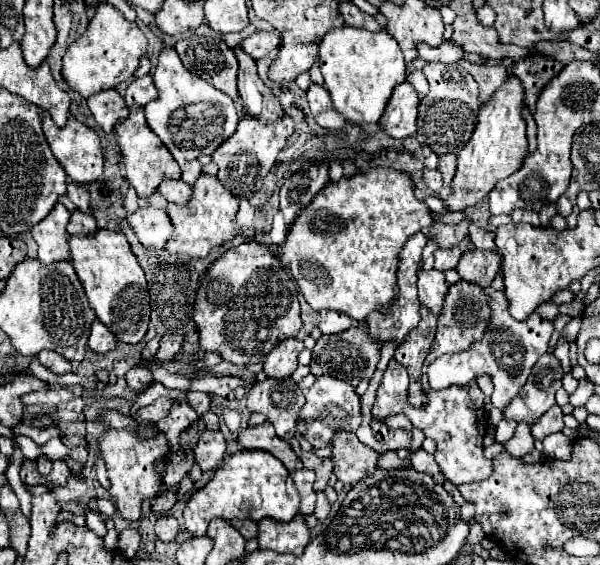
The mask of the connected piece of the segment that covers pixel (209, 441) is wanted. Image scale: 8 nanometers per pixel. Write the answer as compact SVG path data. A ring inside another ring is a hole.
M204 431L194 447L194 461L202 471L214 471L220 467L226 451L226 441L220 431Z

